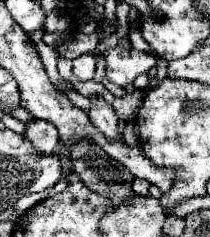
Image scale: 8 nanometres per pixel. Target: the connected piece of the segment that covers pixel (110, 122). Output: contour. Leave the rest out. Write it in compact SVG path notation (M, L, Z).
M91 95L89 97L91 107L89 107L89 119L91 123L107 137L107 139L115 139L115 141L123 141L123 137L117 133L117 115L113 111L113 107L101 97L101 95Z

